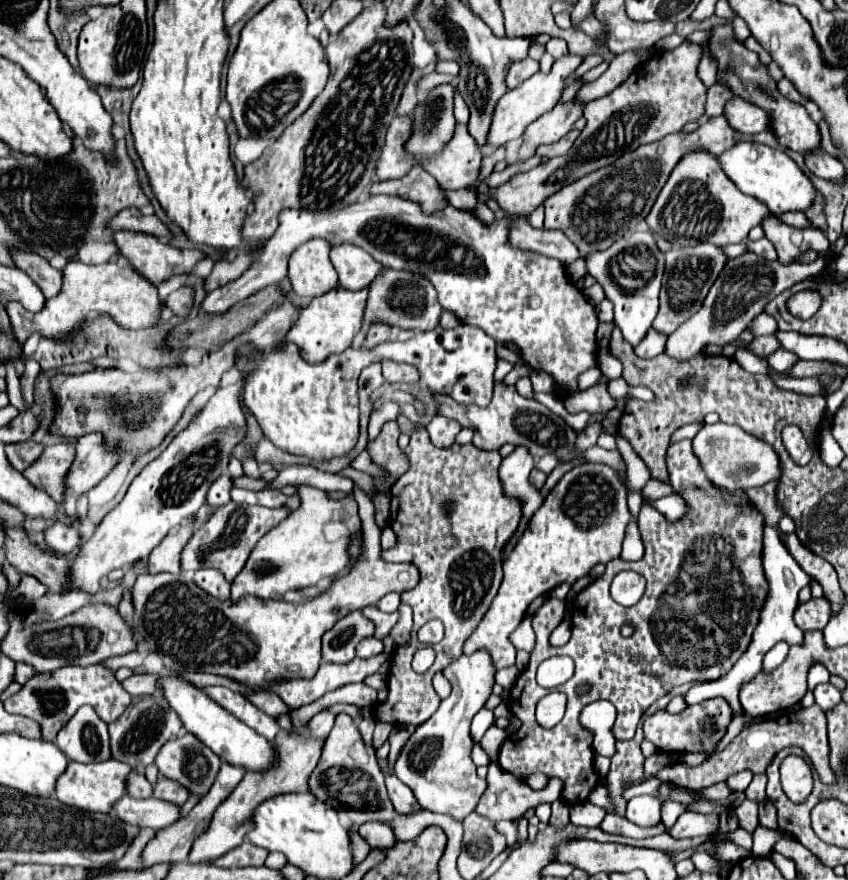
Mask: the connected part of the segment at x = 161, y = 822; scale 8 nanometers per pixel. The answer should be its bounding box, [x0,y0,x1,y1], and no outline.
[112,795,180,829]

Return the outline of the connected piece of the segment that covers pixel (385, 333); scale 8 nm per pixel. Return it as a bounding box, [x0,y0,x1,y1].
[362,323,390,349]

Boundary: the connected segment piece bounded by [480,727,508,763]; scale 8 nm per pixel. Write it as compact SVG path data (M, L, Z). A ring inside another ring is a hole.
M490 727L490 729L484 733L480 745L482 745L482 749L488 753L490 763L496 763L496 761L498 761L498 753L500 753L500 747L502 747L502 743L504 743L506 737L508 737L508 733L502 731L500 727Z

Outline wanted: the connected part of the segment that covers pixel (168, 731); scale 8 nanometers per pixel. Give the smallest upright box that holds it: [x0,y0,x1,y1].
[108,697,182,769]

